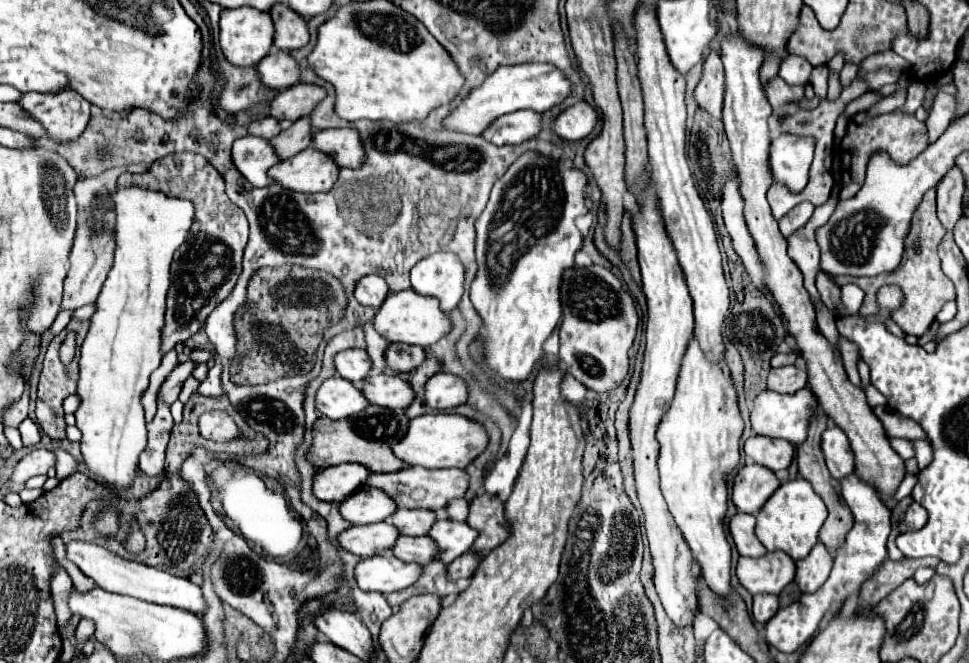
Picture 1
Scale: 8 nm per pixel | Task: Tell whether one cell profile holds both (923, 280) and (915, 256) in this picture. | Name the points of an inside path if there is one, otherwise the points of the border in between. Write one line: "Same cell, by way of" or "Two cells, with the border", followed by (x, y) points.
Same cell, by way of (919, 268)

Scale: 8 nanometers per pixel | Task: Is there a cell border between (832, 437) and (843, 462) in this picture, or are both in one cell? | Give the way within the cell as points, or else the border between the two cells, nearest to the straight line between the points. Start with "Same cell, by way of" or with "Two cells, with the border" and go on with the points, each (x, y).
Same cell, by way of (838, 440)

